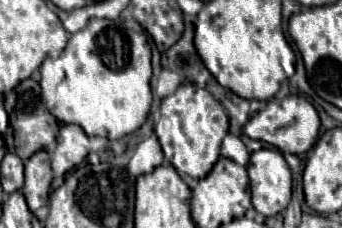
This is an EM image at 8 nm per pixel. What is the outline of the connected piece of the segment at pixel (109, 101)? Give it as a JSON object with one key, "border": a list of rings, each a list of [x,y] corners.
{"border":[[[90,20],[86,28],[70,36],[68,46],[58,58],[46,58],[42,62],[40,74],[42,74],[40,86],[46,108],[62,124],[78,124],[88,136],[104,136],[108,140],[118,140],[138,130],[148,118],[152,106],[152,92],[150,92],[152,66],[148,38],[140,32],[120,28],[112,20]]]}

